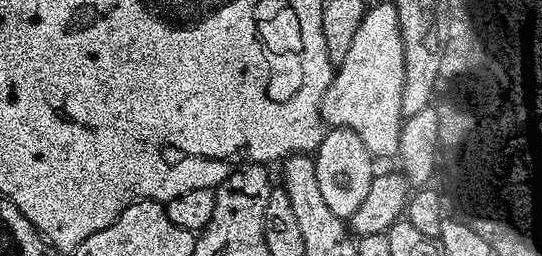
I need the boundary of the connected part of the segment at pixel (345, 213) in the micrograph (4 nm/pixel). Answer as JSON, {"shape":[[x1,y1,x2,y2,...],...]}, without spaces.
{"shape":[[329,128,323,142,319,142,313,156,315,179,319,182,319,191,327,201,327,206,337,216,347,218,363,206,363,197,371,186,375,175,375,157,363,146,363,138,355,130]]}

